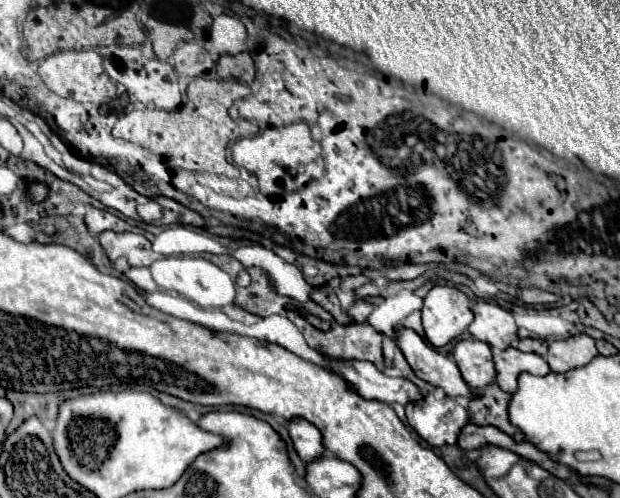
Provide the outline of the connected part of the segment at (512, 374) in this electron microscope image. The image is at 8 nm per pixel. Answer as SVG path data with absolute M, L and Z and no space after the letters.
M504 349L494 353L496 363L496 383L506 393L516 393L518 389L518 377L520 373L532 373L532 375L548 375L548 363L544 357L536 353L522 353L518 349Z

